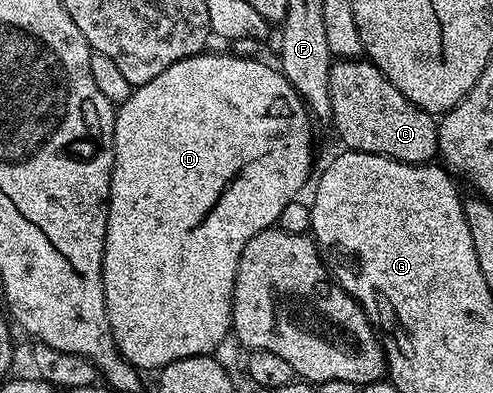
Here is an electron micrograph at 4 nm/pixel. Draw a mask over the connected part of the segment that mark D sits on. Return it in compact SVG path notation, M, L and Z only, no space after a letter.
M227 53L227 55L211 54L194 55L188 59L179 60L176 64L169 65L163 73L159 73L153 80L145 85L134 88L129 101L118 104L115 113L115 160L113 161L113 169L111 170L111 196L107 202L107 232L105 233L105 249L103 250L105 309L109 313L109 325L111 326L111 332L115 338L117 349L128 363L132 363L132 365L142 369L144 372L151 370L154 372L156 369L168 367L173 361L181 361L185 357L210 355L216 350L214 347L222 345L223 338L229 335L231 331L231 298L233 297L233 289L235 288L237 265L239 264L239 258L245 249L245 245L250 239L257 237L257 233L274 228L278 224L279 218L281 217L281 209L285 209L285 205L289 205L289 201L300 198L301 192L299 190L306 185L307 178L311 175L311 123L313 124L313 119L307 110L307 104L303 102L303 98L293 89L290 81L281 73L271 75L271 70L273 69L272 64L264 63L262 58L243 58L234 53Z

